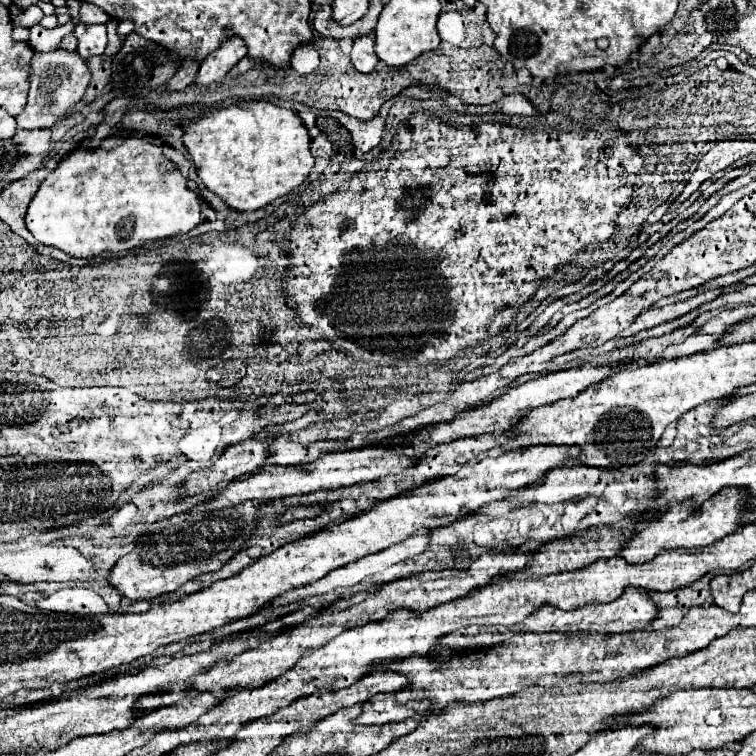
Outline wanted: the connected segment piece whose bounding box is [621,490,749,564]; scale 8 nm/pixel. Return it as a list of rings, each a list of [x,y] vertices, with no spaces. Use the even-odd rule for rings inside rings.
[[[725,490],[725,494],[717,494],[717,498],[711,498],[711,502],[705,502],[705,506],[701,506],[697,514],[693,514],[689,506],[671,506],[669,514],[665,514],[661,522],[653,522],[653,526],[647,526],[627,542],[627,546],[621,550],[621,558],[631,564],[637,564],[637,562],[653,560],[659,548],[677,550],[677,548],[709,546],[711,542],[725,538],[725,534],[741,528],[737,518],[745,502],[749,502],[749,496],[743,490]]]

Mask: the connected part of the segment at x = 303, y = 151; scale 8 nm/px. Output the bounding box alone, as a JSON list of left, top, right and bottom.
[183,102,313,210]

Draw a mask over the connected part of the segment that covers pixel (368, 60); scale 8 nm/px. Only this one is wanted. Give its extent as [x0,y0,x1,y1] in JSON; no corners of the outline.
[351,34,377,72]

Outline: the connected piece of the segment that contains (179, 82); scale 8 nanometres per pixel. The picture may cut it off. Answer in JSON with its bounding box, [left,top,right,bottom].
[169,60,199,90]

